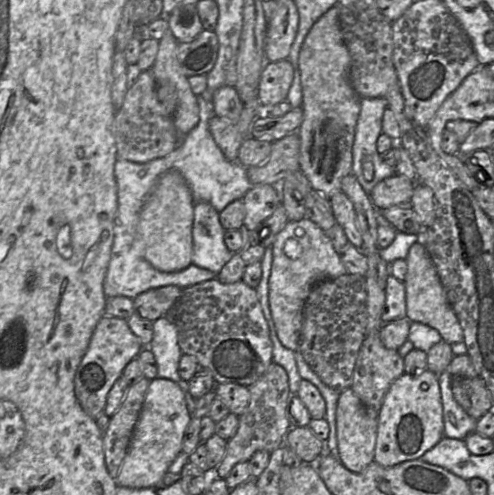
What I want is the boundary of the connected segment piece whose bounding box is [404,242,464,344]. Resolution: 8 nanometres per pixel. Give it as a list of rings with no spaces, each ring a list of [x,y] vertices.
[[[419,242],[414,243],[406,257],[407,273],[404,280],[406,296],[406,317],[436,329],[442,340],[449,344],[463,342],[464,335],[459,320],[450,306],[436,268],[425,248]]]

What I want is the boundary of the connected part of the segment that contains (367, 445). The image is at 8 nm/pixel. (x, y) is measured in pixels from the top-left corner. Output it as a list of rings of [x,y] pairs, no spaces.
[[[350,387],[340,393],[336,408],[337,447],[341,463],[351,472],[360,473],[374,461],[378,414],[364,405]]]

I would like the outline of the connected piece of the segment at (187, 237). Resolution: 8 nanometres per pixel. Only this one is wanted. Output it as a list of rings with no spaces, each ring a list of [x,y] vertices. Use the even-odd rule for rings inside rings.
[[[169,170],[159,178],[147,197],[139,218],[144,258],[154,269],[173,273],[192,264],[194,206],[191,190],[179,171]]]

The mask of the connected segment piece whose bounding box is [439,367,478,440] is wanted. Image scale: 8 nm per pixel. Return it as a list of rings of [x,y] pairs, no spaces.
[[[448,367],[439,375],[439,386],[443,405],[444,436],[464,440],[476,431],[477,421],[469,416],[457,403],[452,393],[452,376]]]

